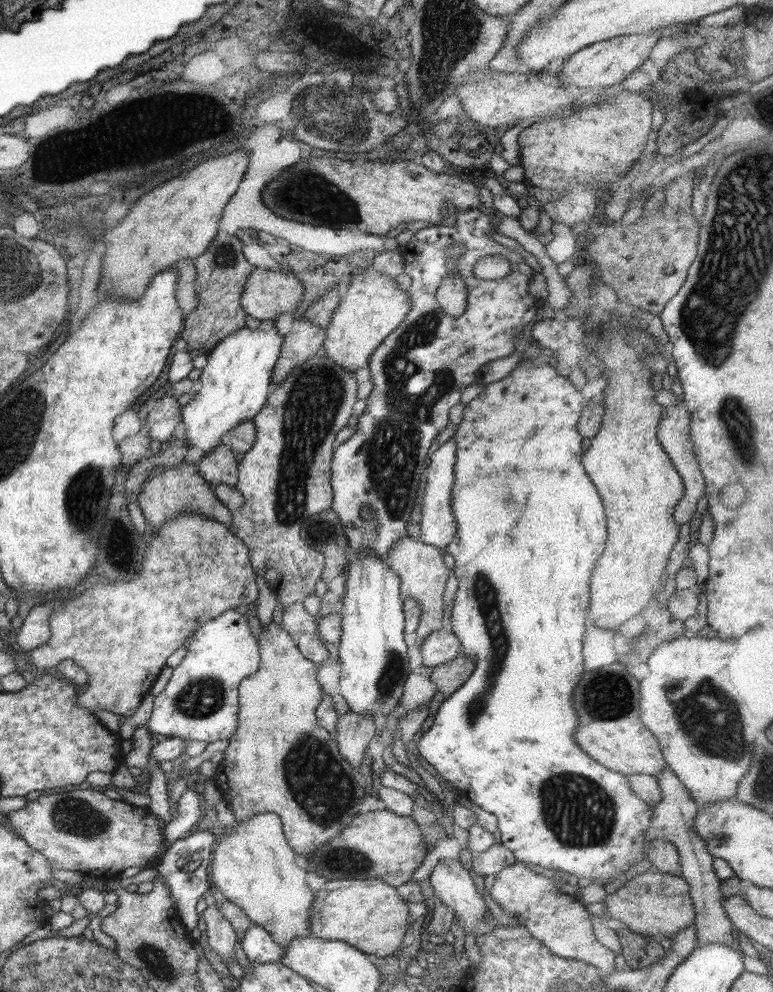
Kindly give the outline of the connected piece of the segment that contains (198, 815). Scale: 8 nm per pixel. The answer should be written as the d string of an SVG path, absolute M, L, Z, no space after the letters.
M191 789L182 794L182 798L178 801L178 810L180 815L164 827L166 833L164 833L164 845L160 847L160 852L164 852L183 834L193 832L204 816L204 805L202 802L200 804L198 793Z

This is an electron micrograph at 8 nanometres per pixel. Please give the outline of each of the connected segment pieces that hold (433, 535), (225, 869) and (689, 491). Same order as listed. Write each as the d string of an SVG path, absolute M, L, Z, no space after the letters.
M450 438L431 456L427 487L424 490L422 520L420 521L421 541L444 550L456 536L457 522L452 510L452 487L454 487L454 467L456 466L456 440Z
M272 812L256 813L246 821L236 822L226 827L224 835L220 835L212 853L211 882L224 897L244 911L252 924L261 925L272 939L288 948L288 943L296 937L312 936L310 930L310 907L314 901L314 893L307 886L306 871L296 864L296 852L288 844L283 833L283 822L280 816Z
M684 405L670 406L662 410L662 417L656 430L656 437L660 441L660 446L664 447L664 451L668 453L672 459L672 465L678 474L682 477L684 483L684 496L678 501L676 510L674 511L674 520L677 525L690 522L696 511L698 500L704 496L704 475L700 471L696 453L694 453L694 445L690 441L690 411Z

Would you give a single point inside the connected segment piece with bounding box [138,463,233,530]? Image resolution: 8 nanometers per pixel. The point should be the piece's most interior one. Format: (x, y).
(177, 489)

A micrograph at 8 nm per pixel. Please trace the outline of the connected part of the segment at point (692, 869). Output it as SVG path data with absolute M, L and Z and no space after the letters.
M666 765L660 773L657 780L660 784L660 792L662 800L653 807L654 817L652 823L646 832L646 840L660 839L671 842L680 854L680 862L682 862L682 877L689 884L690 894L693 900L694 910L696 912L696 942L698 945L706 945L712 941L720 941L728 947L734 944L734 936L732 936L732 921L726 915L723 907L723 894L721 893L721 879L713 869L714 857L706 844L702 842L702 838L698 836L698 832L694 832L694 819L698 813L698 805L692 799L690 791L684 787L684 783L678 779L678 775Z

